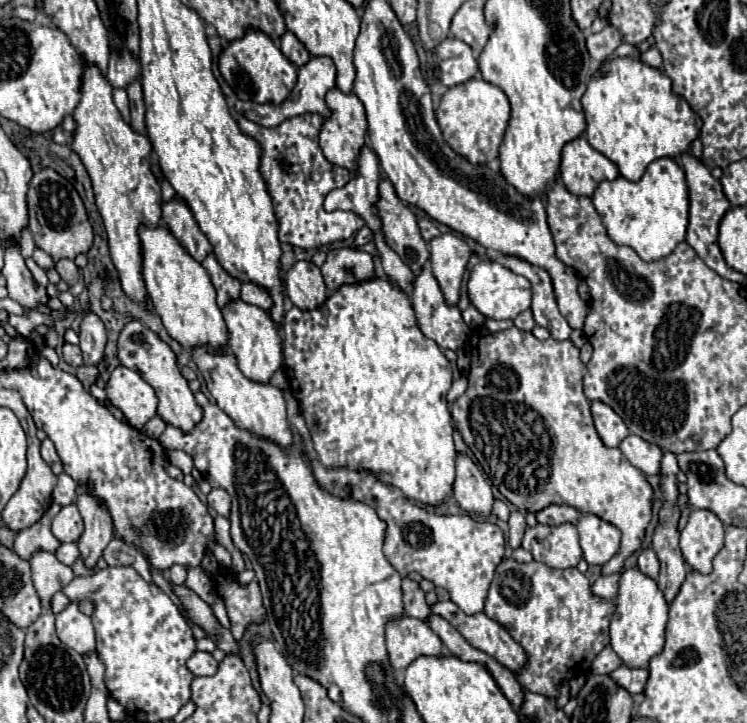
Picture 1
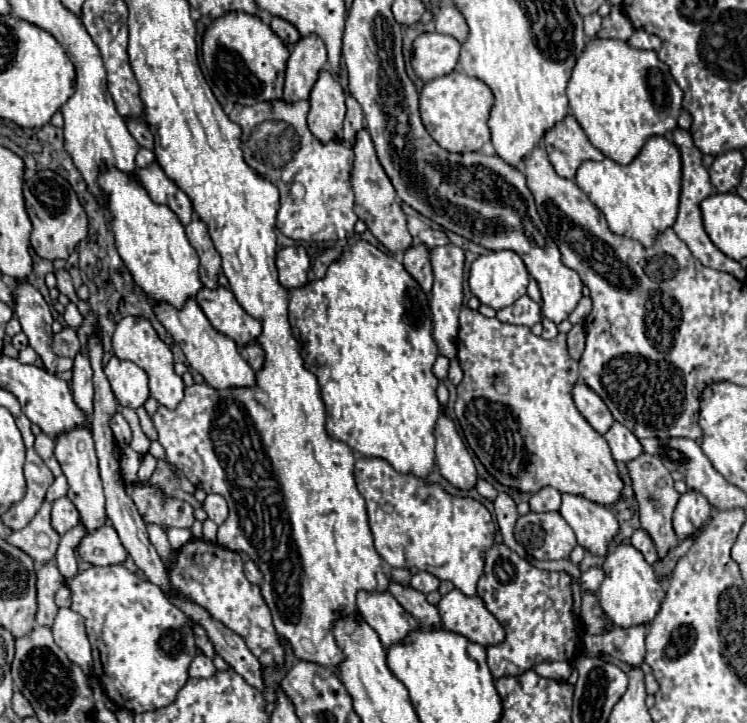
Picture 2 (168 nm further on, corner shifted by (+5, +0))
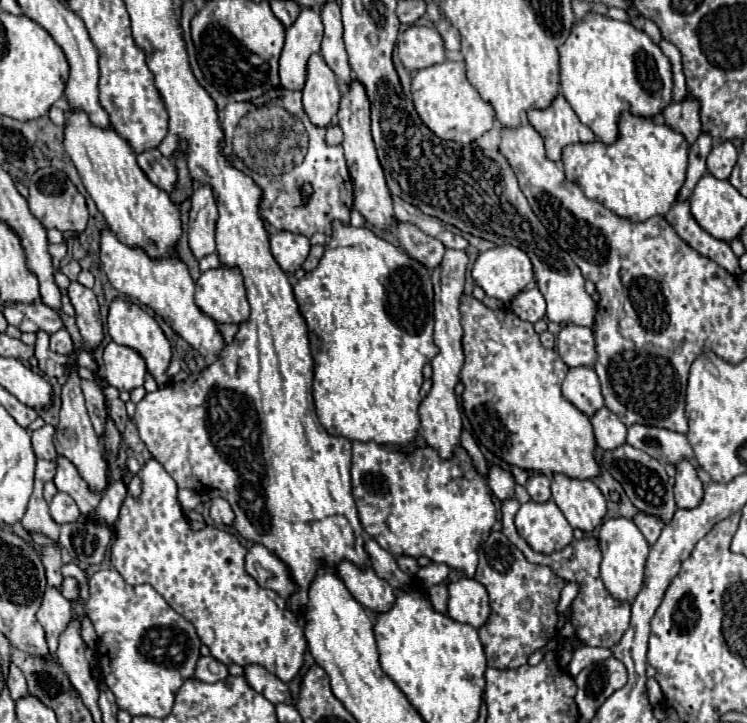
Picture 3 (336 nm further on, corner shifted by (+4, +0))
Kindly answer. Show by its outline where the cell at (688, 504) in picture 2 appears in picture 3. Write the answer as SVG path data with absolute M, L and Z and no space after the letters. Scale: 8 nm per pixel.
M680 462L676 472L676 484L674 484L674 496L678 508L696 508L702 502L704 484L698 480L696 470L690 462Z

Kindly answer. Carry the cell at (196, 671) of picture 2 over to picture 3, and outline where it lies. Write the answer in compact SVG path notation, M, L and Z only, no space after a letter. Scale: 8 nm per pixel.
M212 656L200 658L198 664L196 664L194 678L202 680L202 682L218 682L218 680L224 680L226 676L228 676L226 666L222 662L218 662L216 658L212 658Z

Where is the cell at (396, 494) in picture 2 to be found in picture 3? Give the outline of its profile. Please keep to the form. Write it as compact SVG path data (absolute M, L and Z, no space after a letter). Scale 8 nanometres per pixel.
M352 442L352 494L364 532L386 552L412 558L426 556L430 562L444 562L448 568L460 570L466 578L474 578L478 546L486 540L496 522L496 508L486 478L474 470L464 448L460 448L452 460L440 460L430 446L416 448L412 454L400 454L390 446Z

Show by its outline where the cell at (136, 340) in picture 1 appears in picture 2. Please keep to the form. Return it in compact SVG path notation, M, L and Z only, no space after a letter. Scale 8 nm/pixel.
M135 316L121 318L115 332L113 332L113 350L115 350L117 358L131 360L131 362L135 362L137 366L141 366L147 372L151 396L159 404L165 404L167 408L175 408L183 400L185 384L183 384L181 376L177 376L173 372L173 354L171 354L169 346L157 336L157 332L155 332L155 328L151 326L149 320L135 318Z

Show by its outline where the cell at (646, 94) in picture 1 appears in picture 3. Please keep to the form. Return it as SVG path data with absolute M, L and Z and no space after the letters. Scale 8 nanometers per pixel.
M590 12L584 20L576 22L570 38L560 46L560 88L572 110L578 114L600 142L612 144L618 140L618 120L622 112L642 118L654 118L672 104L672 64L668 56L654 44L648 34L636 30L630 22L610 20L602 14Z

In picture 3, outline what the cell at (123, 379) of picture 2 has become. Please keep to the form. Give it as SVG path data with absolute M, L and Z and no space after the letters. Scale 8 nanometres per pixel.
M110 342L104 348L104 378L118 392L132 392L144 386L146 364L136 350Z

